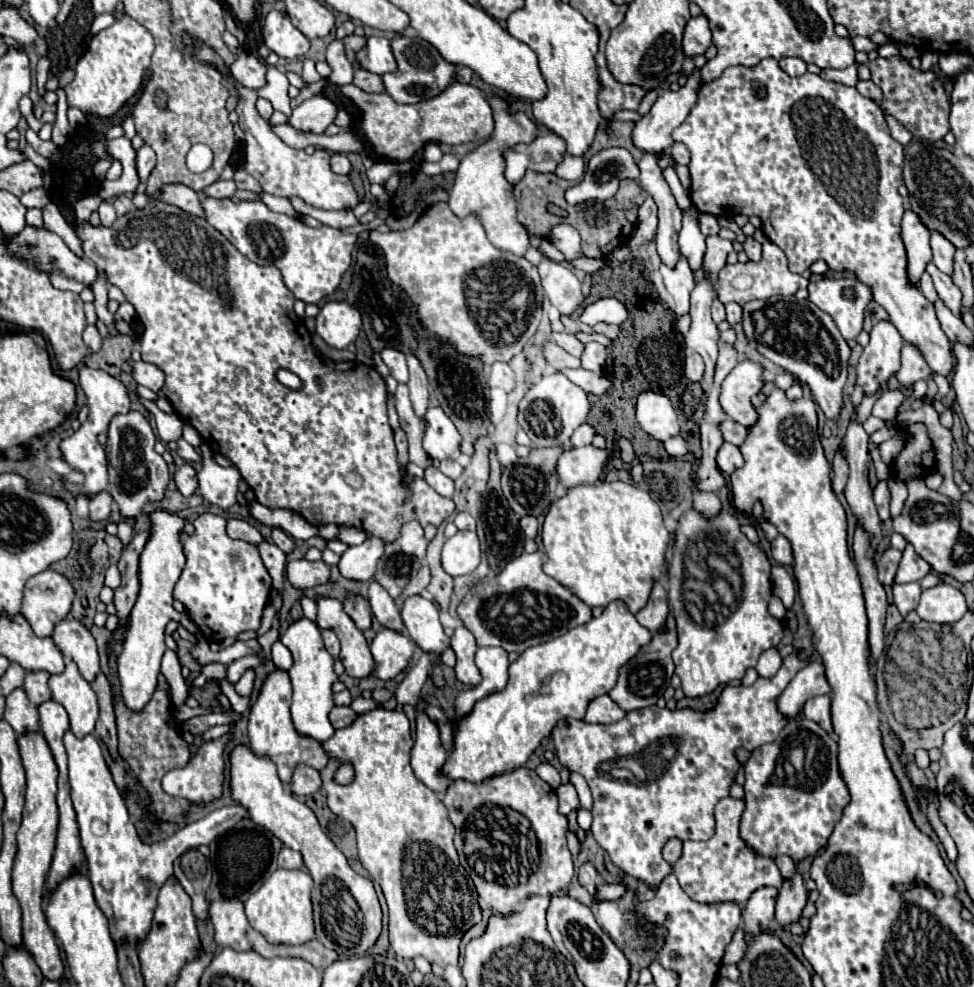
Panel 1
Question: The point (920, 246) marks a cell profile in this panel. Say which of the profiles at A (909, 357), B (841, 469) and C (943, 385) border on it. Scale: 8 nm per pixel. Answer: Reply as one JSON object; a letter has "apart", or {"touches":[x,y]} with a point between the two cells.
{"A":"apart","B":"apart","C":"apart"}

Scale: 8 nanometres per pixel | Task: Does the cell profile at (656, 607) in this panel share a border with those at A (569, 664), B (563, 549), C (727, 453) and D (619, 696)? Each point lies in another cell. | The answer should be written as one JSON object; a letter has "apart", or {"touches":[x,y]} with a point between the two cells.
{"A":{"touches":[642,626]},"B":{"touches":[649,597]},"C":"apart","D":{"touches":[666,628]}}

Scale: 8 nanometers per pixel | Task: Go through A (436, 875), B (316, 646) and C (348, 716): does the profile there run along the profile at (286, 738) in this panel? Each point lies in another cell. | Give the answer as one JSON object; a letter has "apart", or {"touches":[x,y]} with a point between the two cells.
{"A":{"touches":[327,756]},"B":{"touches":[291,717]},"C":"apart"}

